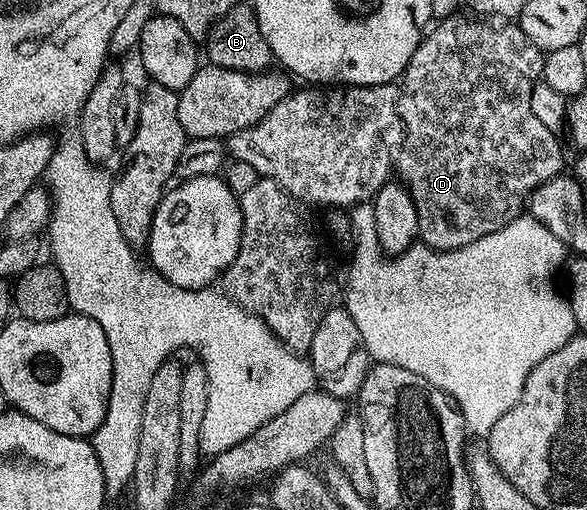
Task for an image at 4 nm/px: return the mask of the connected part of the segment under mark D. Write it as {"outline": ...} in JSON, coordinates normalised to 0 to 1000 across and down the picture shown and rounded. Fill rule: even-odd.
{"outline":[[[770,31],[753,37],[722,73],[710,102],[704,102],[678,163],[680,225],[687,237],[687,296],[676,310],[676,349],[704,384],[704,400],[710,400],[714,467],[719,480],[729,482],[733,490],[777,490],[792,478],[806,478],[806,471],[819,471],[819,463],[833,463],[833,455],[847,455],[847,447],[860,447],[860,439],[893,418],[894,398],[910,373],[963,333],[959,294],[945,273],[951,271],[947,257],[928,251],[928,243],[922,243],[922,235],[915,235],[915,225],[908,220],[905,182],[925,143],[927,100],[918,98],[915,86],[908,86],[908,78],[901,78],[901,71],[894,71],[894,63],[881,47],[838,47],[814,33],[789,33]]]}

